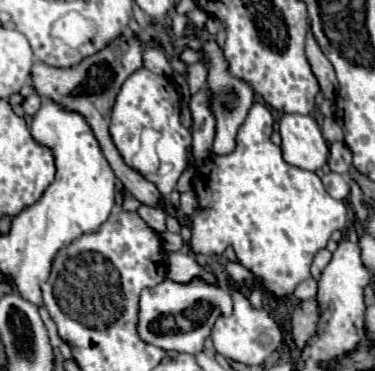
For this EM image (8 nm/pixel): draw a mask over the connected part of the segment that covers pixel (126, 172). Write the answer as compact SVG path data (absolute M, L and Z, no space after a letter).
M118 36L114 38L106 48L102 48L100 52L84 58L80 64L76 66L70 66L70 68L56 68L56 66L50 66L50 64L44 64L44 62L34 62L32 66L32 82L34 82L34 88L38 90L38 94L46 94L48 98L52 98L54 102L60 102L60 106L64 106L66 110L76 110L80 114L84 114L86 122L90 124L108 164L112 166L116 178L122 182L122 186L134 194L142 204L148 204L148 206L160 206L160 192L158 188L148 182L140 172L136 172L134 168L126 166L118 148L114 146L112 138L110 138L110 132L108 132L108 126L110 126L110 114L112 114L112 106L114 106L114 100L124 84L124 80L140 70L144 66L144 48L150 46L150 48L162 48L160 42L156 42L154 38L146 38L146 40L140 40L138 36Z

